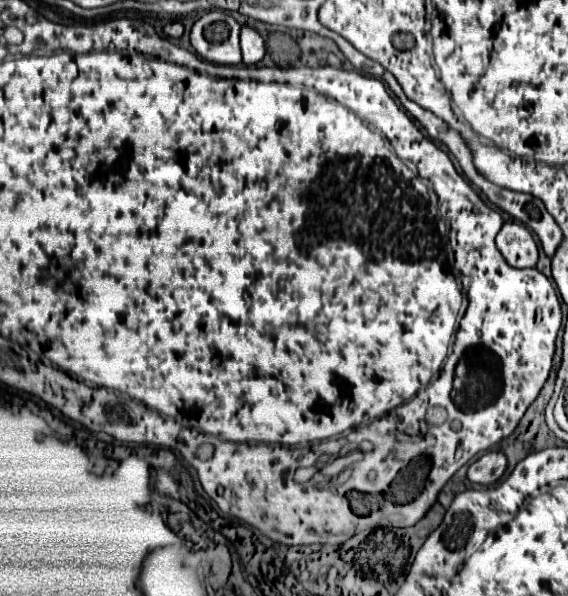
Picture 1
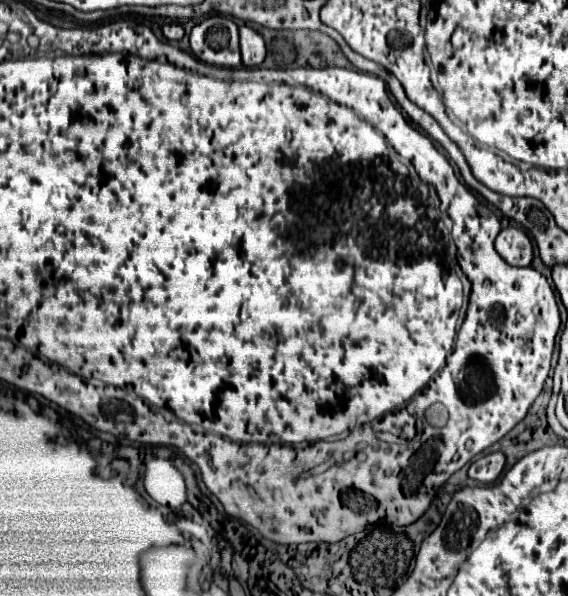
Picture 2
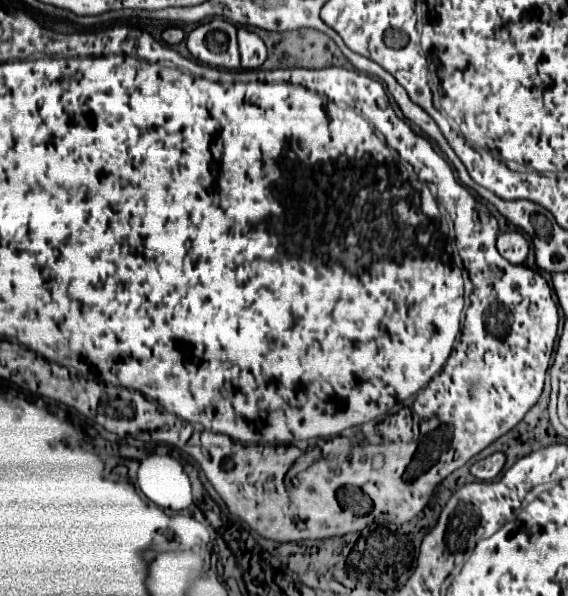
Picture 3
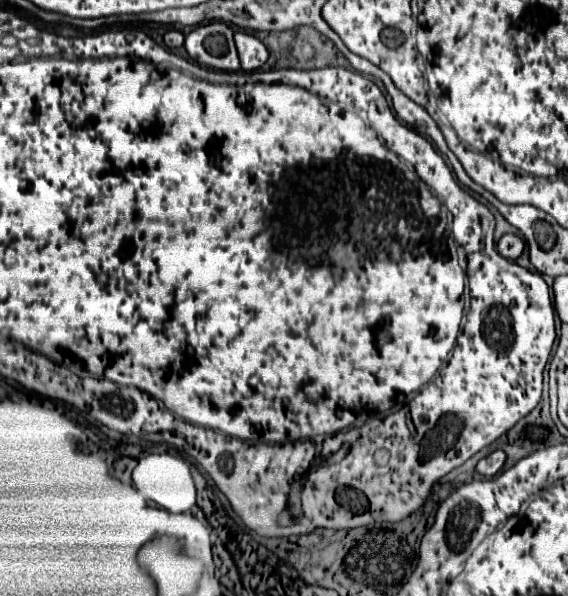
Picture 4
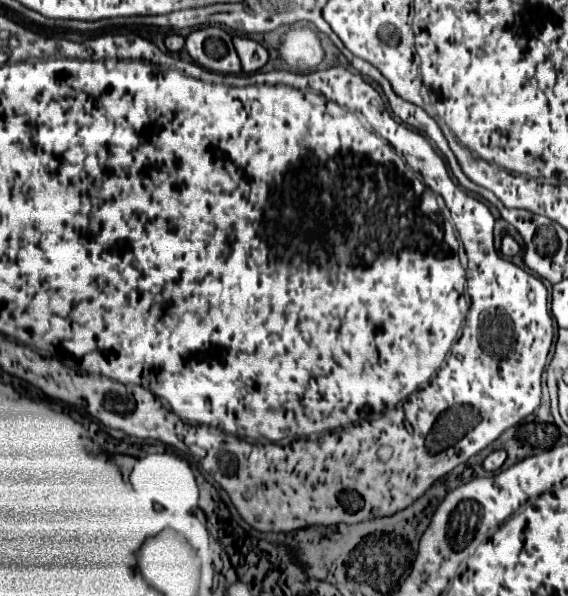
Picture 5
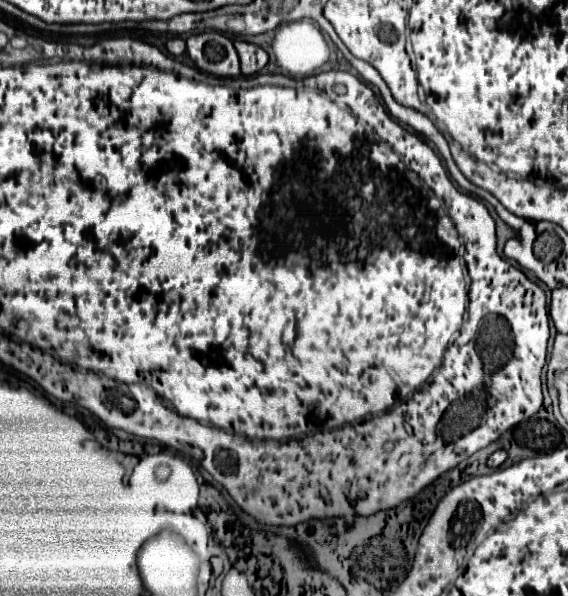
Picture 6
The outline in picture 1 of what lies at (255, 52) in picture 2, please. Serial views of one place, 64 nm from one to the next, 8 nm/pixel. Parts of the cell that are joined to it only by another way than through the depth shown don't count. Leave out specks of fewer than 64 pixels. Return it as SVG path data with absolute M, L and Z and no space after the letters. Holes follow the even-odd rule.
M242 26L242 32L240 32L240 48L242 60L244 60L246 66L258 64L264 58L264 52L266 52L264 38L256 30L252 30L248 26Z

